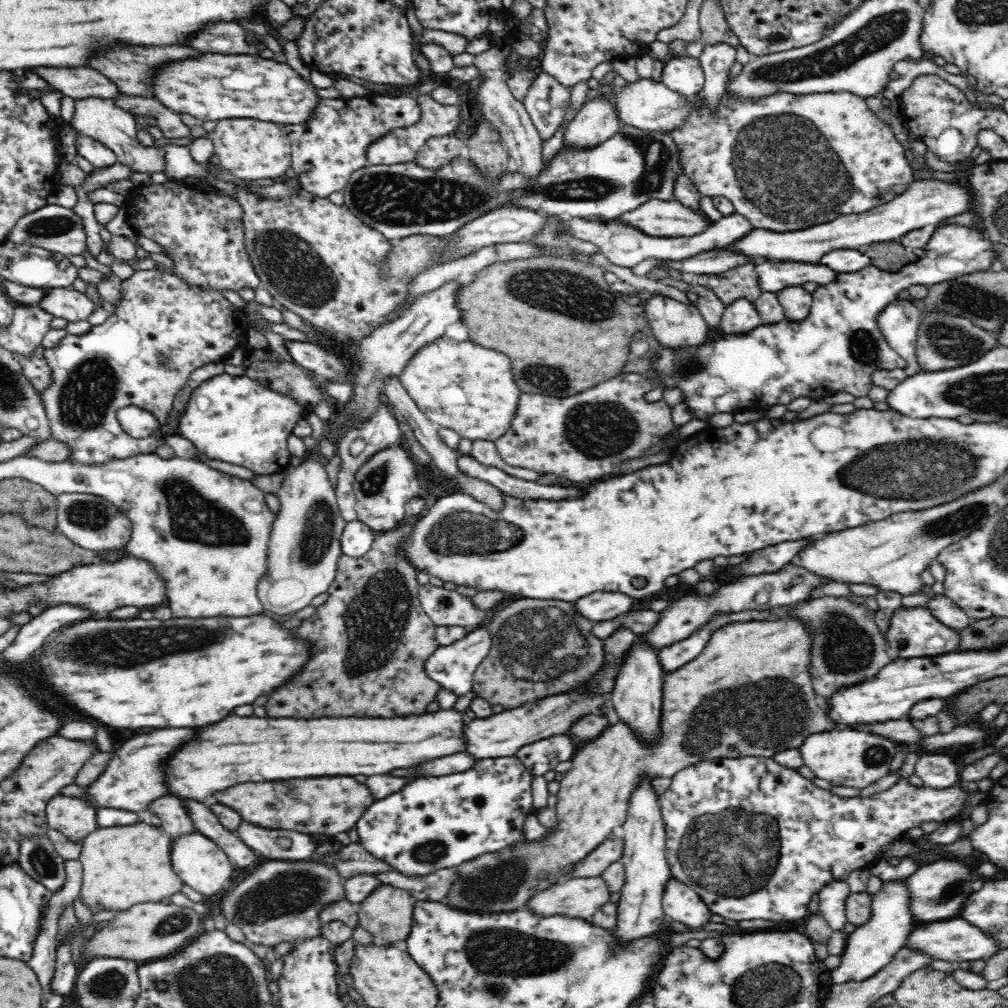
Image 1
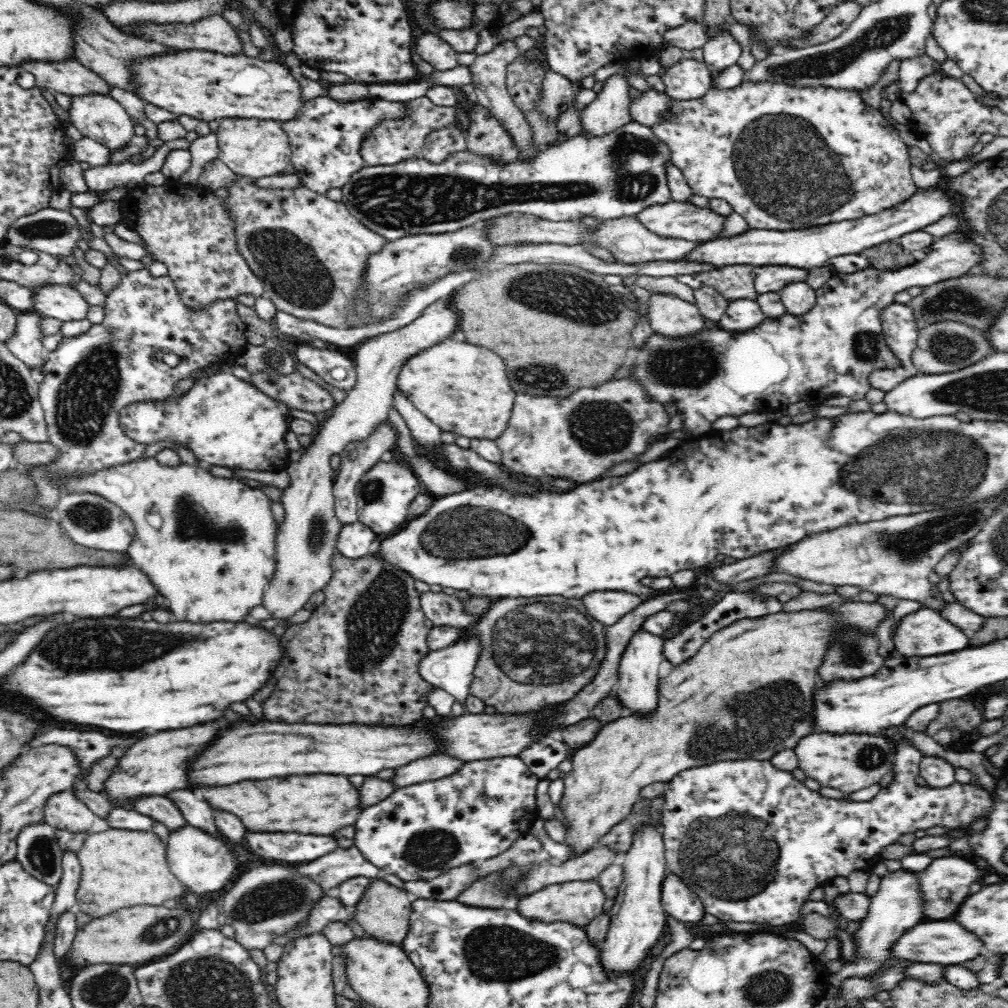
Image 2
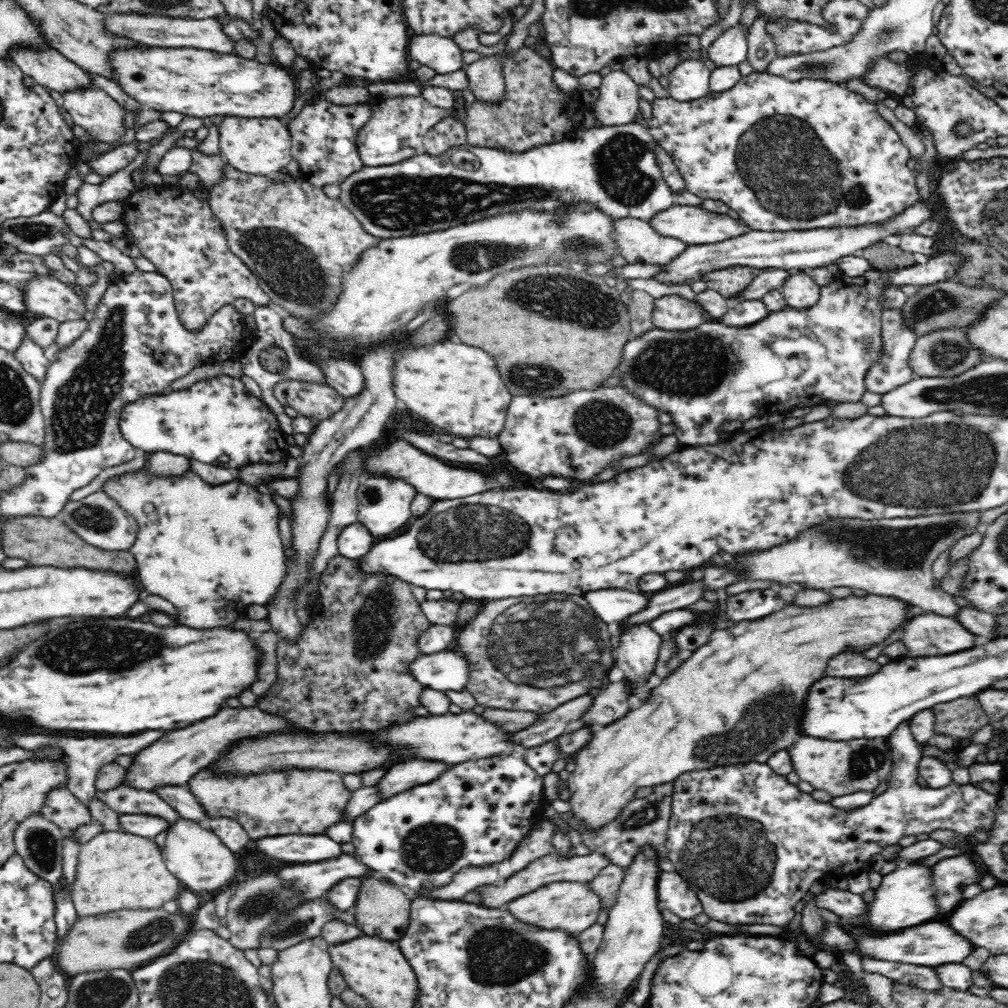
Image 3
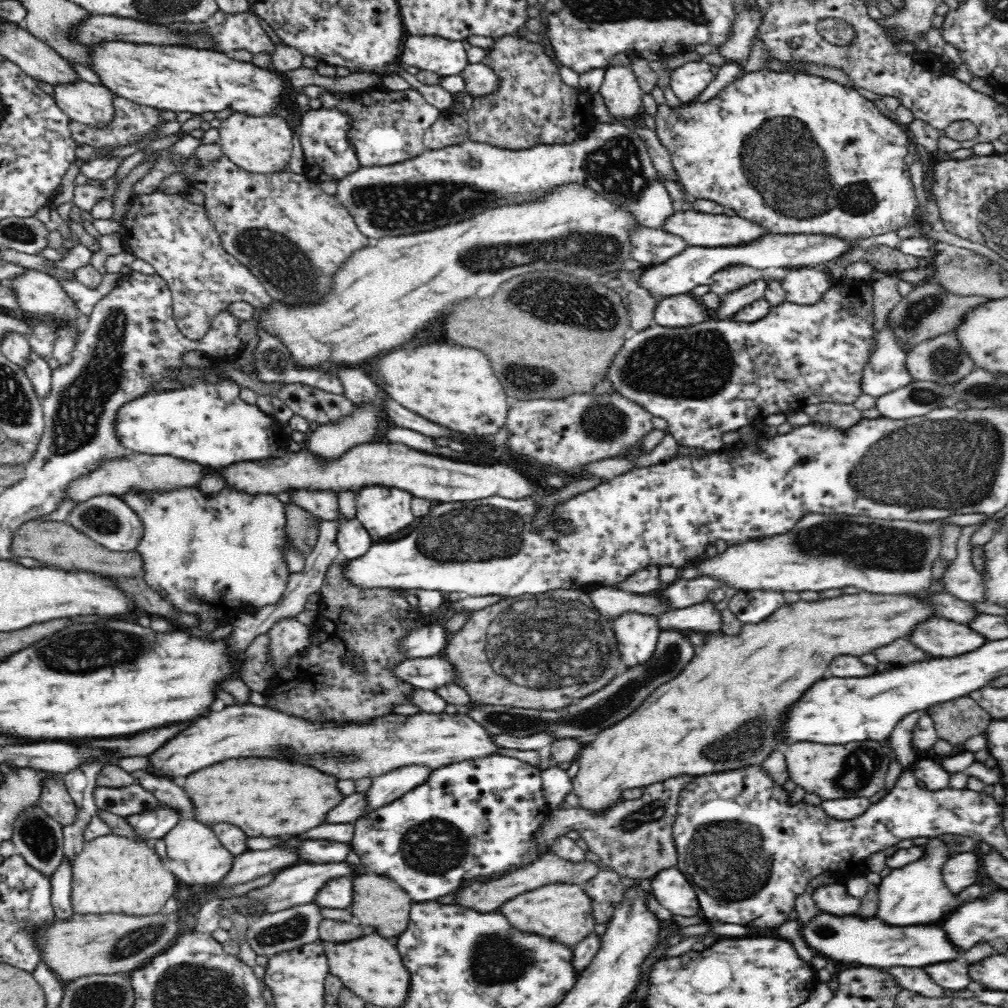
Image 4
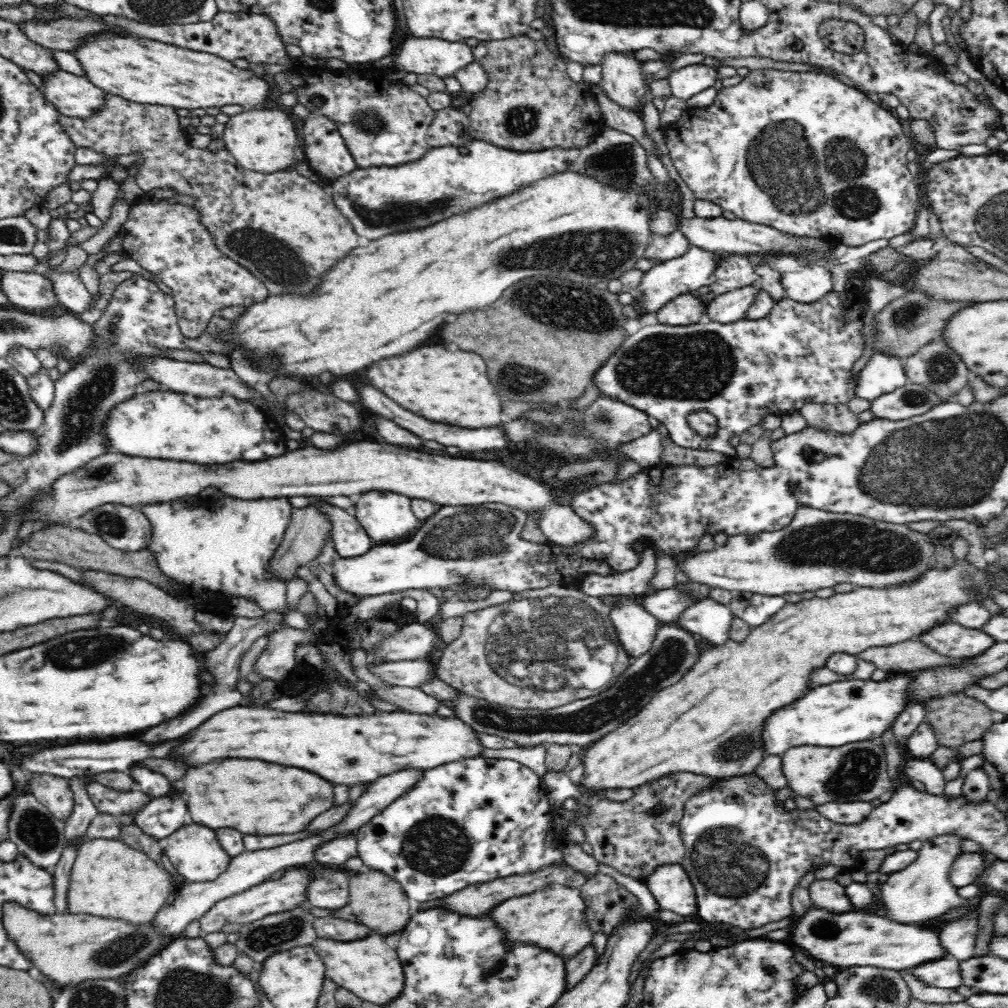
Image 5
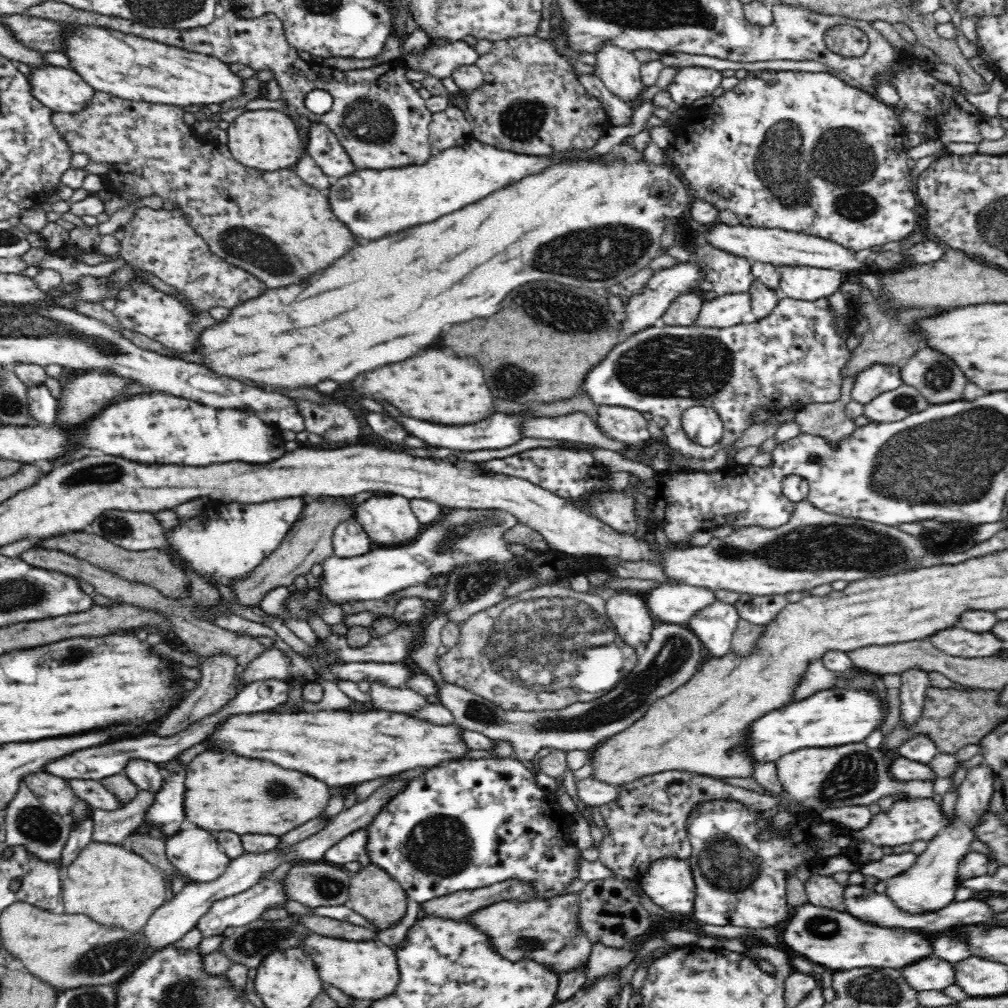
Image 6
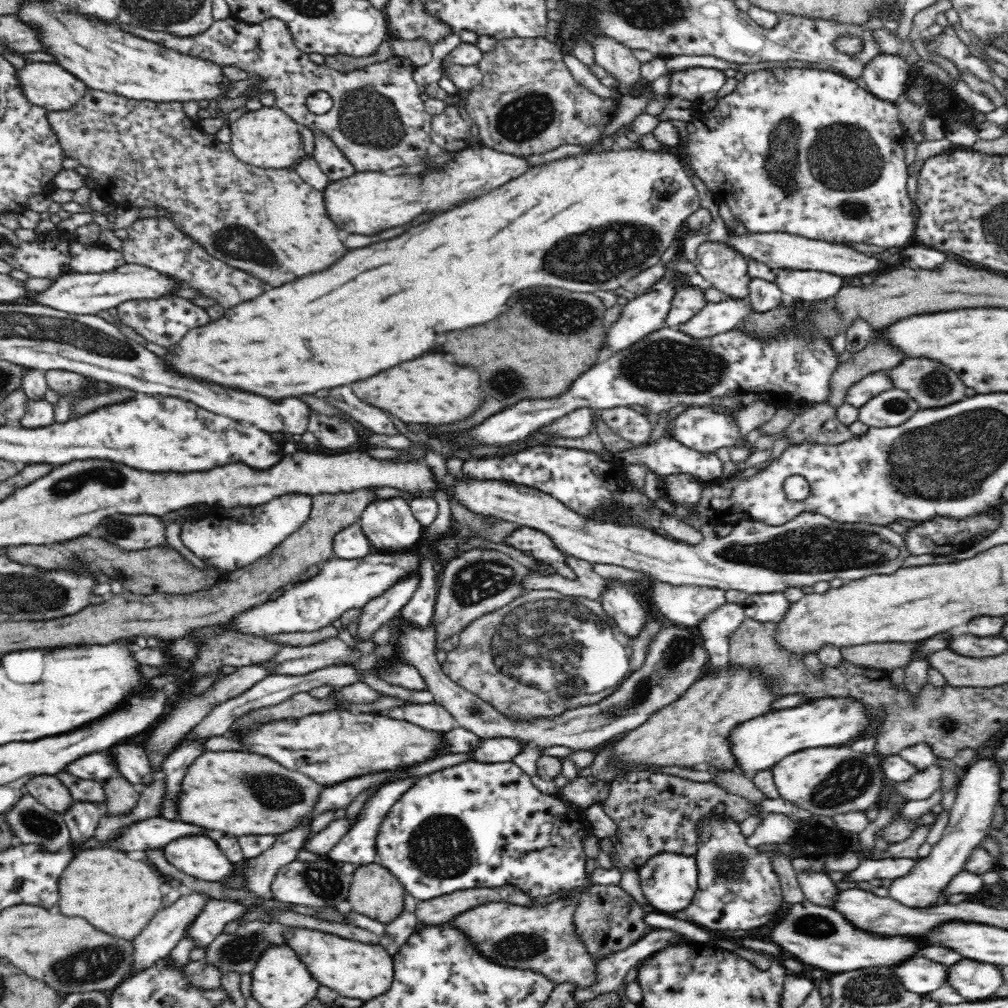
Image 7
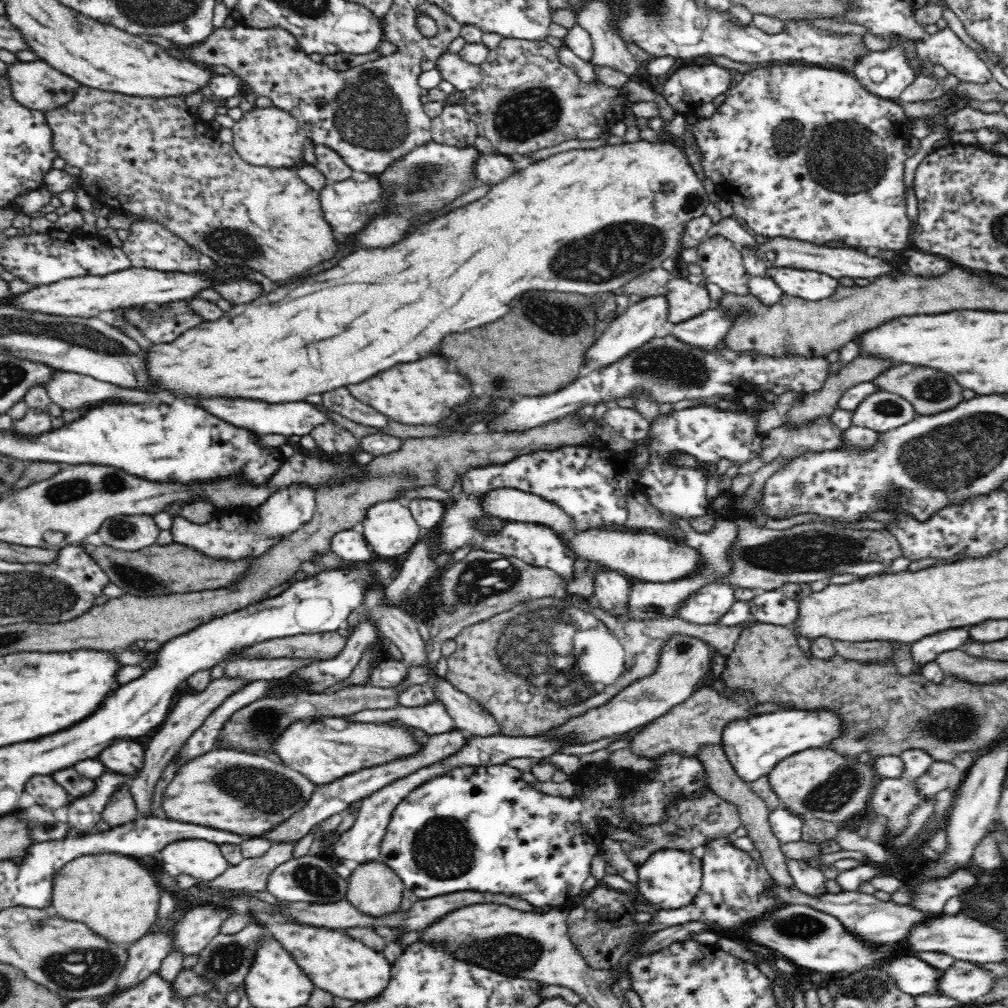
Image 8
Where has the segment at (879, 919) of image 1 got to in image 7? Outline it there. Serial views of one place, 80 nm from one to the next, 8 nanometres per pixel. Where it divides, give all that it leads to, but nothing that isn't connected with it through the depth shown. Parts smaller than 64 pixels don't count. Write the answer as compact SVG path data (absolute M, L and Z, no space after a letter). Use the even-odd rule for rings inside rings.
M993 756L974 761L965 769L965 773L965 777L958 785L956 798L949 812L948 825L940 842L932 847L928 857L916 860L912 870L903 877L895 879L892 886L888 888L889 898L904 906L924 908L936 904L936 901L943 896L950 880L965 869L965 864L969 861L974 849L986 836L989 836L995 816L994 809L1001 799L1002 765Z

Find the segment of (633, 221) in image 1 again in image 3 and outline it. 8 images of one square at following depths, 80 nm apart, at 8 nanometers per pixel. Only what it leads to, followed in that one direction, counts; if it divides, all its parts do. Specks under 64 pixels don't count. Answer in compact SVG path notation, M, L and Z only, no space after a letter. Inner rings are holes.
M674 204L672 208L655 214L649 223L652 225L652 228L662 234L662 236L678 238L678 240L683 240L688 245L711 245L742 236L752 230L752 228L740 218L732 218L727 214L713 213L702 209L702 207L698 205L683 206Z

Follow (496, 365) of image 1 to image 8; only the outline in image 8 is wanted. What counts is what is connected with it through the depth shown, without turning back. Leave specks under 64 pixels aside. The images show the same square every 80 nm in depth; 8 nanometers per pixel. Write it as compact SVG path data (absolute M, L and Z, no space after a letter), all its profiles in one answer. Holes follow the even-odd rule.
M426 356L418 362L394 366L392 370L380 372L358 386L348 386L348 390L359 402L370 404L392 420L418 426L444 420L454 406L464 404L472 396L472 384L460 374L446 372L446 360L438 356Z

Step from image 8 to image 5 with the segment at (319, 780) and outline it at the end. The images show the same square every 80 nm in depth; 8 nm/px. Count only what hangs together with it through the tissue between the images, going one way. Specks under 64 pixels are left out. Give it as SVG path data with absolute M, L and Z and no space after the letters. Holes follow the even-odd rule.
M246 705L234 706L234 708L228 708L228 710L222 710L218 714L214 714L210 720L206 720L202 726L198 726L194 732L185 735L186 742L176 750L174 754L174 759L182 758L185 760L188 765L194 764L204 764L204 762L212 762L212 760L222 760L222 758L256 758L256 760L266 760L266 762L278 762L282 766L296 766L296 768L302 768L302 770L310 770L314 772L317 776L321 778L326 778L327 782L335 785L344 785L346 787L353 787L355 785L361 784L370 784L382 778L384 776L389 776L396 772L402 770L429 770L436 768L436 766L446 765L448 762L460 761L466 758L479 757L479 752L483 750L476 737L476 731L466 725L466 723L460 721L458 717L452 716L450 718L442 718L438 715L431 714L412 714L404 711L376 711L374 714L366 715L352 715L344 716L343 714L318 714L317 712L277 712L269 706L266 707L248 707Z

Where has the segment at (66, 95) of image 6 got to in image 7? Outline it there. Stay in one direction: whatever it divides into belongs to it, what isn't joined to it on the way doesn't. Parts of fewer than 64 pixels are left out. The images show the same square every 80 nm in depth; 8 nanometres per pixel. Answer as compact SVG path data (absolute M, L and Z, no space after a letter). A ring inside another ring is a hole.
M27 62L21 70L17 70L16 77L20 83L20 92L32 105L49 111L68 110L74 106L87 86L76 76L63 70L58 64L46 62Z

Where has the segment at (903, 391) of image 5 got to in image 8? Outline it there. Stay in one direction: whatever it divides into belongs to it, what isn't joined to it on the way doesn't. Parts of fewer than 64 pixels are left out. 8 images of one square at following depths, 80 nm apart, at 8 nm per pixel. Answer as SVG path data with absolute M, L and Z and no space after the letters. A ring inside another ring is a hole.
M880 390L866 397L853 411L851 425L883 433L912 421L915 411L904 398Z

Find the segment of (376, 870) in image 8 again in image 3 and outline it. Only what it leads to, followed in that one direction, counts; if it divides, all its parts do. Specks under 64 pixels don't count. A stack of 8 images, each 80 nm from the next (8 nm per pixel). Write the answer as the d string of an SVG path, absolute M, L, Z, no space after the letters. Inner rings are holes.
M372 874L363 877L358 897L351 911L355 920L366 935L376 935L386 941L396 942L409 925L411 902L413 898L405 889L385 880L382 876Z

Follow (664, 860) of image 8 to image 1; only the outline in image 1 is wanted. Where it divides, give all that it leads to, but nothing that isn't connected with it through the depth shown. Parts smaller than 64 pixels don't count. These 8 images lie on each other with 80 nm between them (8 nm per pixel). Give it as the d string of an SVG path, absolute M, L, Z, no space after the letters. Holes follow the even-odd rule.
M672 876L666 884L662 904L666 917L694 930L708 924L711 915L706 904L702 904L701 897L691 887Z

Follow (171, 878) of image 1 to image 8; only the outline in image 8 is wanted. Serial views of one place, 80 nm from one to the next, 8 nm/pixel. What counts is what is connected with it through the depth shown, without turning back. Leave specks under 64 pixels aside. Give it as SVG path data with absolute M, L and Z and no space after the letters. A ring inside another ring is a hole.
M84 855L65 864L52 876L52 906L66 920L84 923L94 934L127 946L140 940L158 912L160 889L151 866L127 855Z

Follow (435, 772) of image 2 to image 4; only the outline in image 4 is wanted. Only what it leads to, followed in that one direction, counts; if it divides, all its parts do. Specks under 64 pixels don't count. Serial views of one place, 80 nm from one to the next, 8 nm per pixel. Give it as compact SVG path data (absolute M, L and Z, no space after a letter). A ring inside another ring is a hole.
M406 766L372 779L372 785L365 793L367 806L363 816L380 810L382 806L388 806L388 803L401 798L406 792L426 783L430 772L431 770L424 766Z

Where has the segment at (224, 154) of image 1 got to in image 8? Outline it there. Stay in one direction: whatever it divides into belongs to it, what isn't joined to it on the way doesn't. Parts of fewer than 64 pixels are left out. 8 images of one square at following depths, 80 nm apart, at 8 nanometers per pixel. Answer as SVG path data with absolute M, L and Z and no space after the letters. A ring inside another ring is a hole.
M278 107L258 108L243 114L233 126L233 147L241 159L254 166L291 168L302 160L308 134L302 134L303 125L288 111Z

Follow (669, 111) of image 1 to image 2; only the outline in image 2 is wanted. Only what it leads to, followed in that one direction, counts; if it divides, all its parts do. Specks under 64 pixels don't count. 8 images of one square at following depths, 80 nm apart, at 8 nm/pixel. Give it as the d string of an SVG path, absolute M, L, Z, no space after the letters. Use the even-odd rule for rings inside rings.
M654 89L641 93L636 100L631 100L629 106L632 121L648 127L660 122L662 114L670 106L671 99L666 93L662 94L662 92L656 92Z

